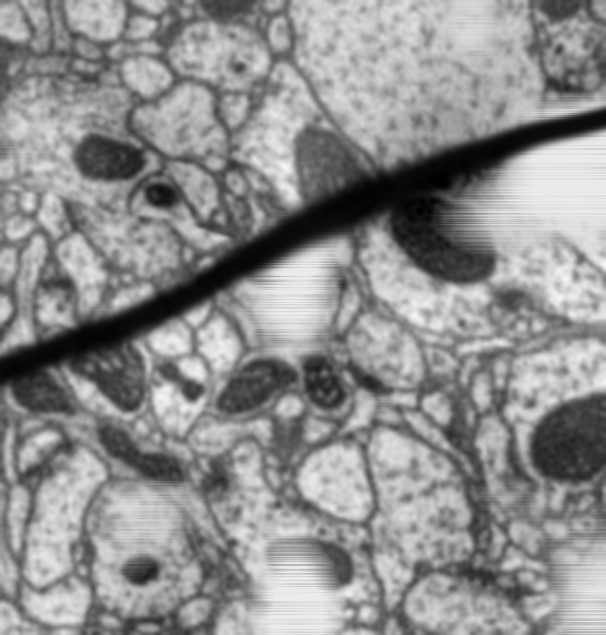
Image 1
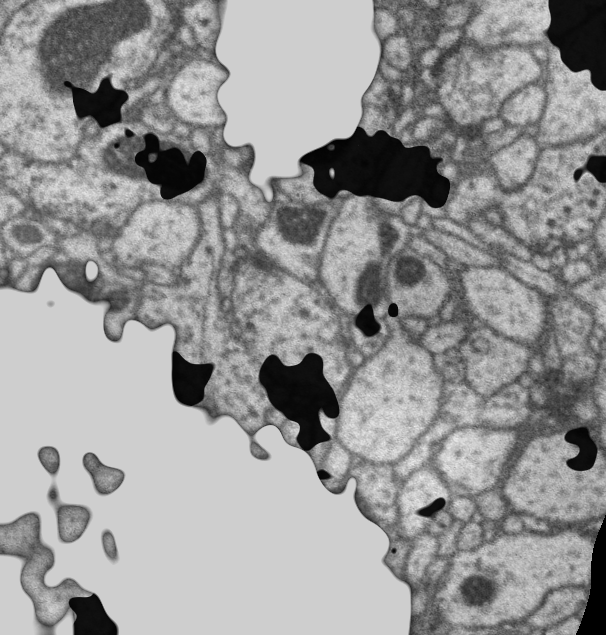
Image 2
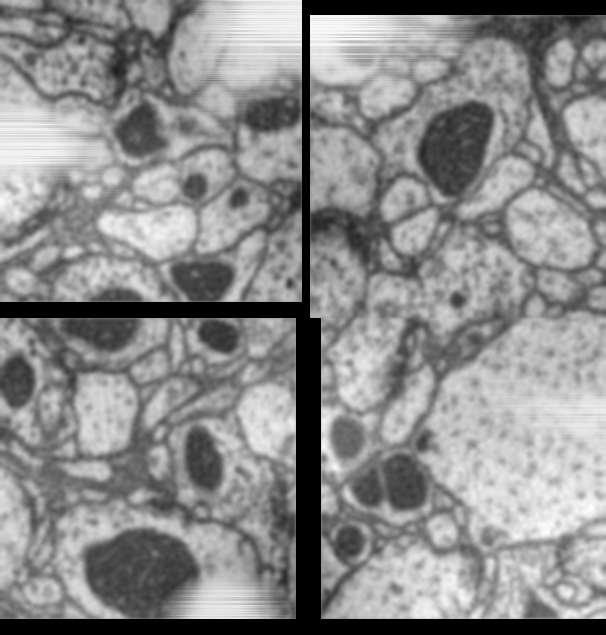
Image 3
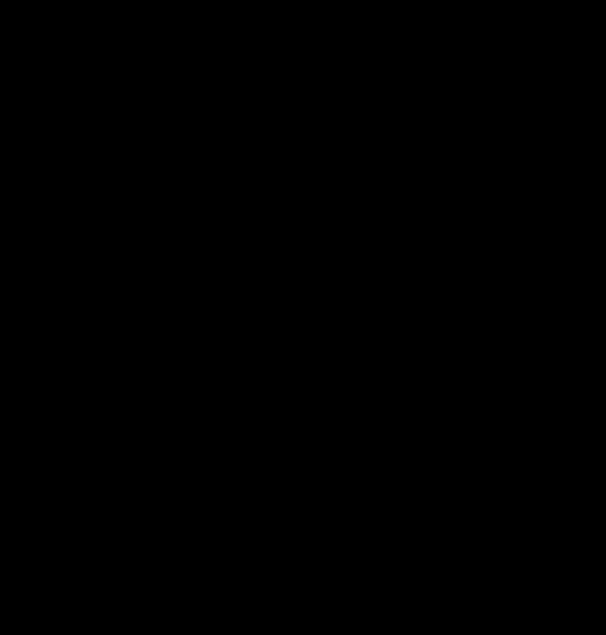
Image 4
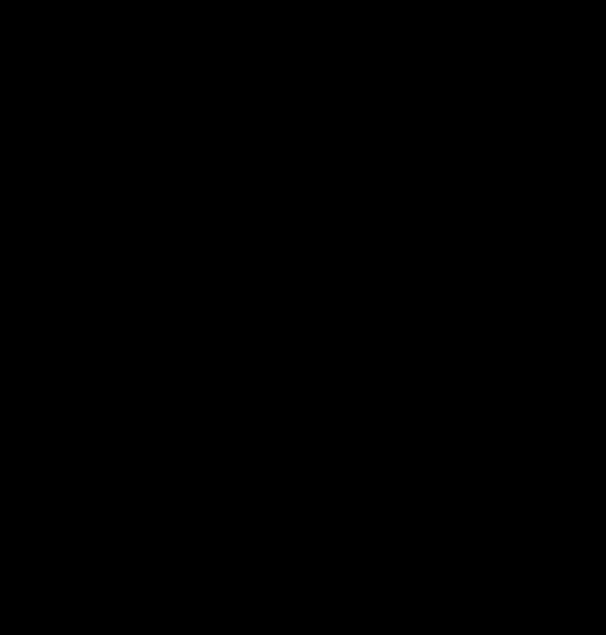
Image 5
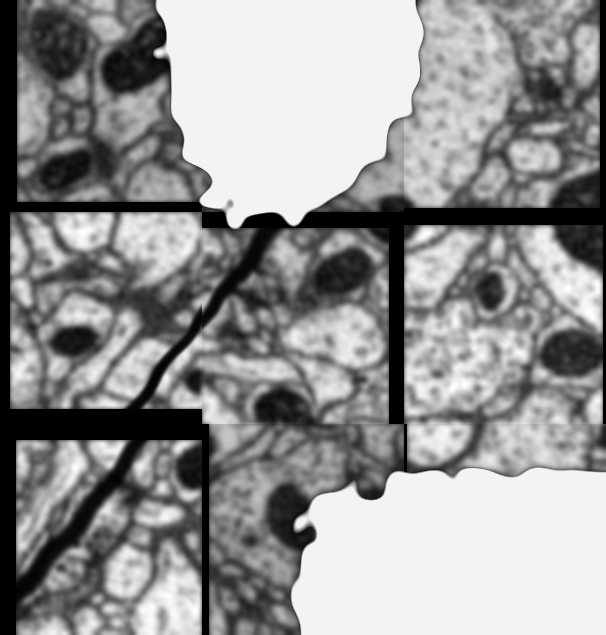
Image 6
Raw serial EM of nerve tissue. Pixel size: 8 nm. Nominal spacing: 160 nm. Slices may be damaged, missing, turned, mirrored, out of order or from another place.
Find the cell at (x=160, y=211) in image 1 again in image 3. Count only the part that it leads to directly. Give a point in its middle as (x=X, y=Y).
(x=404, y=197)

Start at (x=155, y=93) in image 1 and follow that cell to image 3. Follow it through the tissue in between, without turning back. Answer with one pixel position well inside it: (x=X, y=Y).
(x=510, y=174)

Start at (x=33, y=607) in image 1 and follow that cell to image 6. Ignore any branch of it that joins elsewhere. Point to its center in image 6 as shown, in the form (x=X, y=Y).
(x=126, y=572)

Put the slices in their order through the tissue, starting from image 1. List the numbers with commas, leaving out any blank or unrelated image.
1, 3, 2, 6

